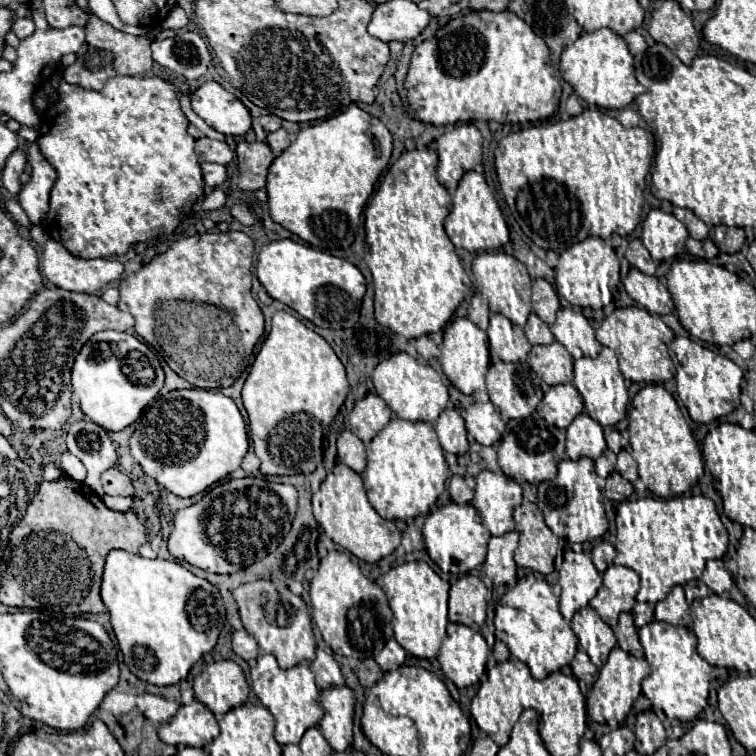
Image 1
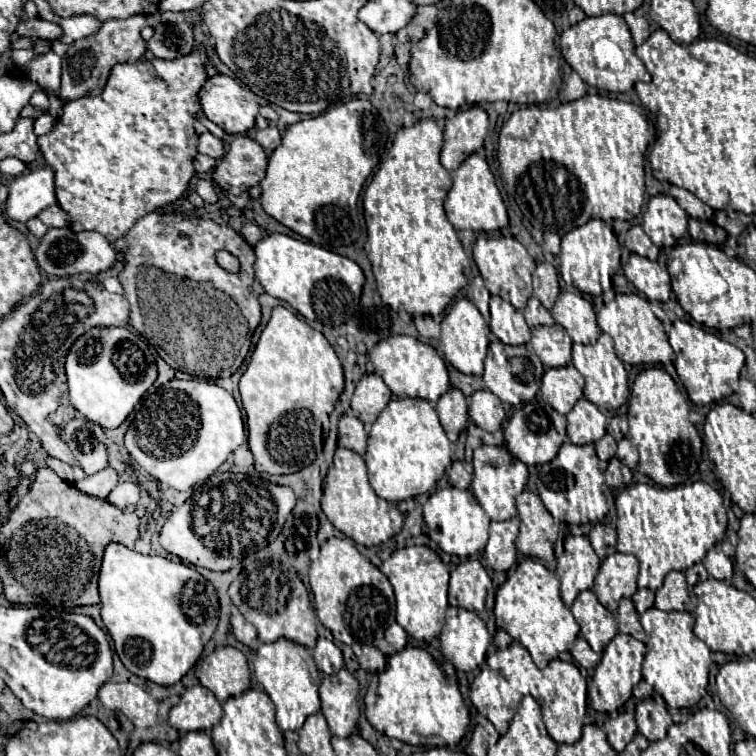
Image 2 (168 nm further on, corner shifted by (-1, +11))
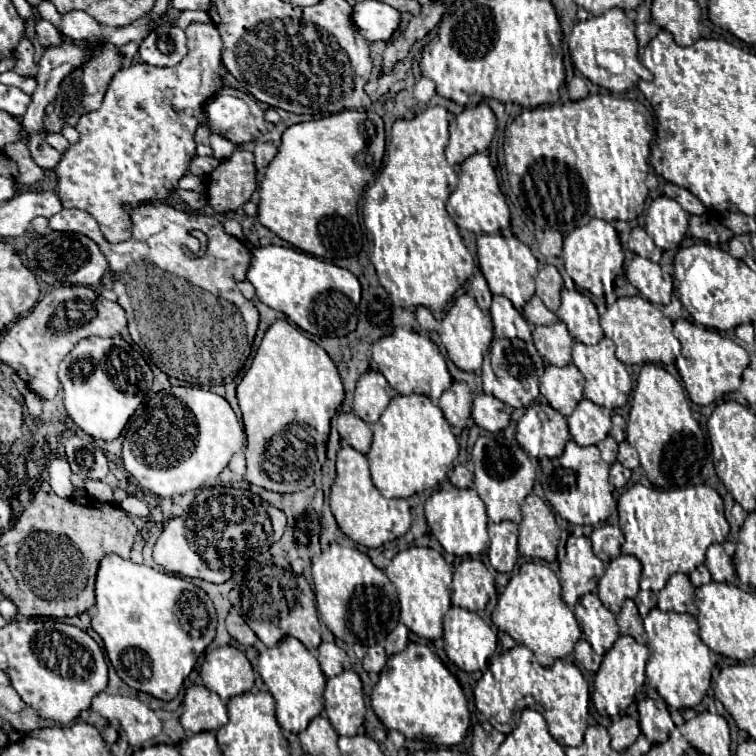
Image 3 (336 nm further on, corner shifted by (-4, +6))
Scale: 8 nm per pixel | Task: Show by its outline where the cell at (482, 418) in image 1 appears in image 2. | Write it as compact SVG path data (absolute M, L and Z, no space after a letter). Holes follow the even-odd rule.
M481 389L471 395L469 417L475 421L477 427L493 433L503 427L507 413L497 395L493 395L489 389Z

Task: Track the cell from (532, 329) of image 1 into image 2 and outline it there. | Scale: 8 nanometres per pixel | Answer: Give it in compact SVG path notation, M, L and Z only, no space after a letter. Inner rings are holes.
M531 297L529 299L529 303L527 303L527 307L525 307L525 311L523 311L523 315L525 315L525 321L527 321L527 325L529 327L539 327L539 325L553 325L555 321L553 321L553 317L551 317L551 313L535 299L535 297Z

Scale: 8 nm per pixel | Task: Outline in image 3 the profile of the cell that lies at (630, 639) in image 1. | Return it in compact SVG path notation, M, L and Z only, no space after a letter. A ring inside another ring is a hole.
M626 600L622 604L622 610L616 616L616 620L618 620L618 626L620 626L620 634L628 634L636 642L646 644L646 630L642 626L642 618L638 614L638 608L636 608L636 604L632 600Z

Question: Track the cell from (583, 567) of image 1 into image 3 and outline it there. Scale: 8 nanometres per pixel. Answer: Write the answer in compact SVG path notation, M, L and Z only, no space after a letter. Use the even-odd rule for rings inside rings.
M570 536L568 542L566 542L566 558L559 564L558 578L560 578L560 584L562 584L562 600L574 608L574 604L578 602L580 596L588 594L588 592L596 592L596 586L598 586L598 580L602 578L604 574L604 564L600 558L594 556L592 552L592 546L590 546L590 538L586 536Z

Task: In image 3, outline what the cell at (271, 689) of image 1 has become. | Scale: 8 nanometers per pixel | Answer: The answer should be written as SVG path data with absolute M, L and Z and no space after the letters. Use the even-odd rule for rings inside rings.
M288 636L282 638L278 646L264 650L258 658L258 674L276 700L276 718L286 734L302 732L314 716L322 714L326 676L322 674L316 656L300 640Z

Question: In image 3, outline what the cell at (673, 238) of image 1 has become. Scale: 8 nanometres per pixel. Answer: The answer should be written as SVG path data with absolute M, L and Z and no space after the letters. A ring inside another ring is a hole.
M660 196L646 210L646 232L660 250L678 248L688 232L688 216L676 200Z

